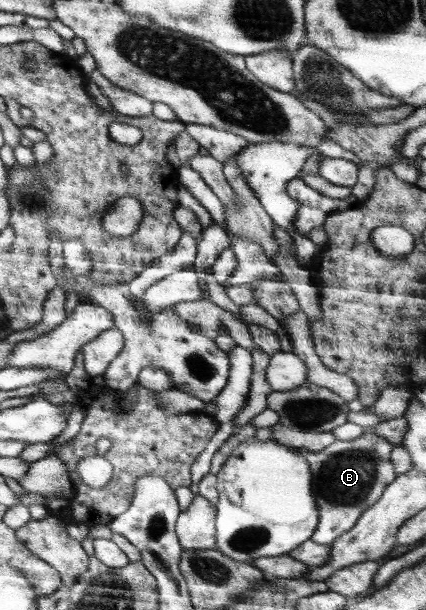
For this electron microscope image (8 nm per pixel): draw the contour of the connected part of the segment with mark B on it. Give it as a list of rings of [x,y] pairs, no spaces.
[[[364,430],[355,440],[335,439],[329,447],[322,451],[312,451],[303,447],[298,449],[311,466],[311,494],[315,498],[319,510],[319,528],[311,541],[318,544],[331,545],[341,534],[349,532],[357,519],[383,495],[385,488],[398,479],[396,466],[391,459],[395,448],[386,437],[377,432]]]

